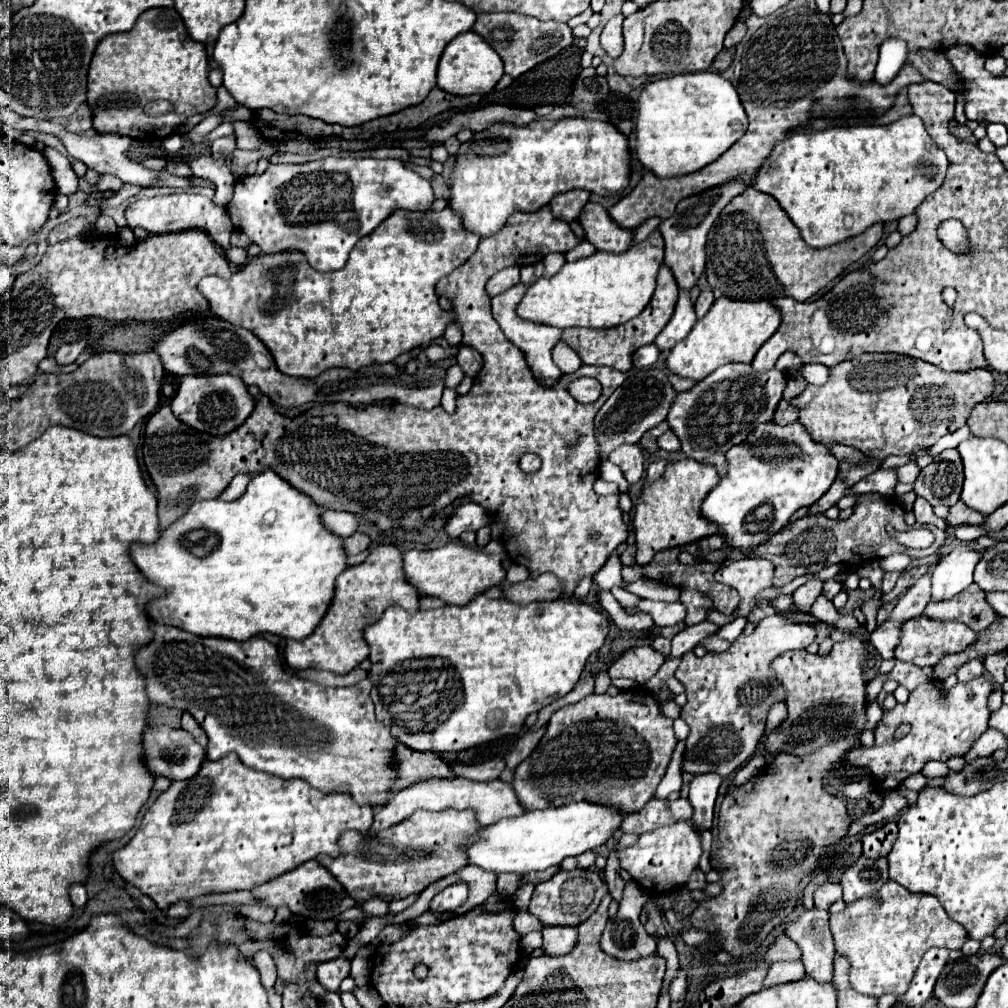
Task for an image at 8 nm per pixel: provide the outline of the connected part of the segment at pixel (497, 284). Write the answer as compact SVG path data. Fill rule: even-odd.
M508 266L508 268L496 272L496 274L488 280L486 292L488 292L488 294L500 294L500 292L508 290L510 286L514 286L514 284L518 284L518 282L520 282L520 268L518 268L518 266Z

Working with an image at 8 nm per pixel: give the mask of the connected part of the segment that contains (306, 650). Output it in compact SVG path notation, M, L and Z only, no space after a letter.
M392 544L376 546L368 558L358 564L346 568L336 578L336 590L328 612L316 630L304 640L288 640L284 648L284 660L292 670L328 670L334 674L348 674L368 656L368 644L362 636L364 626L378 620L378 616L390 608L400 606L406 612L418 610L420 592L404 580L402 572L402 552Z

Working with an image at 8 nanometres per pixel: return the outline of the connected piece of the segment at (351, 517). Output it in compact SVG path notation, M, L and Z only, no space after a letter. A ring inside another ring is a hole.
M322 510L320 514L322 518L322 524L334 532L336 536L347 538L358 530L358 519L354 514L348 514L348 512L338 512L338 510Z

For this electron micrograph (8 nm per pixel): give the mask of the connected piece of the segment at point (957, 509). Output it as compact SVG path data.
M962 500L950 508L950 514L946 516L946 522L950 526L960 526L960 524L972 524L972 526L982 526L986 522L986 516L982 512L976 512L968 508Z

